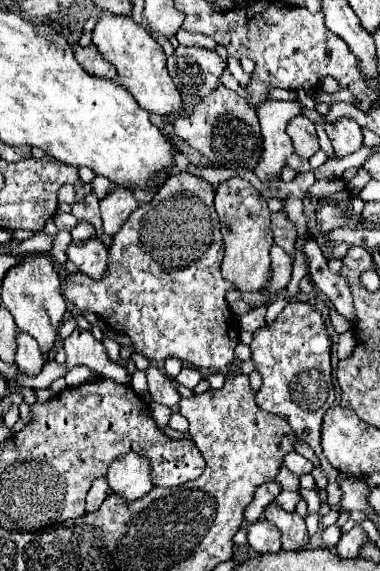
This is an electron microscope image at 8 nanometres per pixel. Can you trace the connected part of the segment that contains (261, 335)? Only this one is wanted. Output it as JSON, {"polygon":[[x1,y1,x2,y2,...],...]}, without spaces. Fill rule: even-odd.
{"polygon":[[288,303,276,321,254,333,250,343,256,371,262,375,262,387,256,393,260,409,280,415,294,433,320,455,320,425,326,409,334,403,330,377,330,347,322,315,310,303]]}

